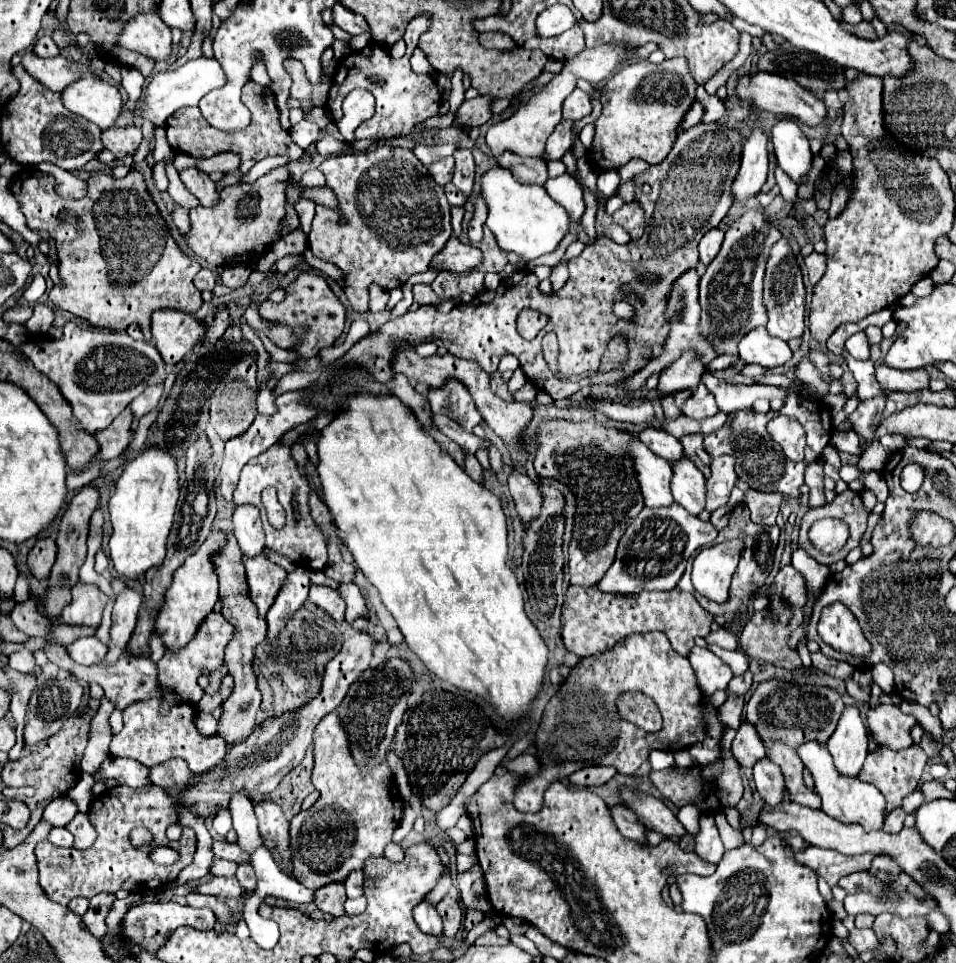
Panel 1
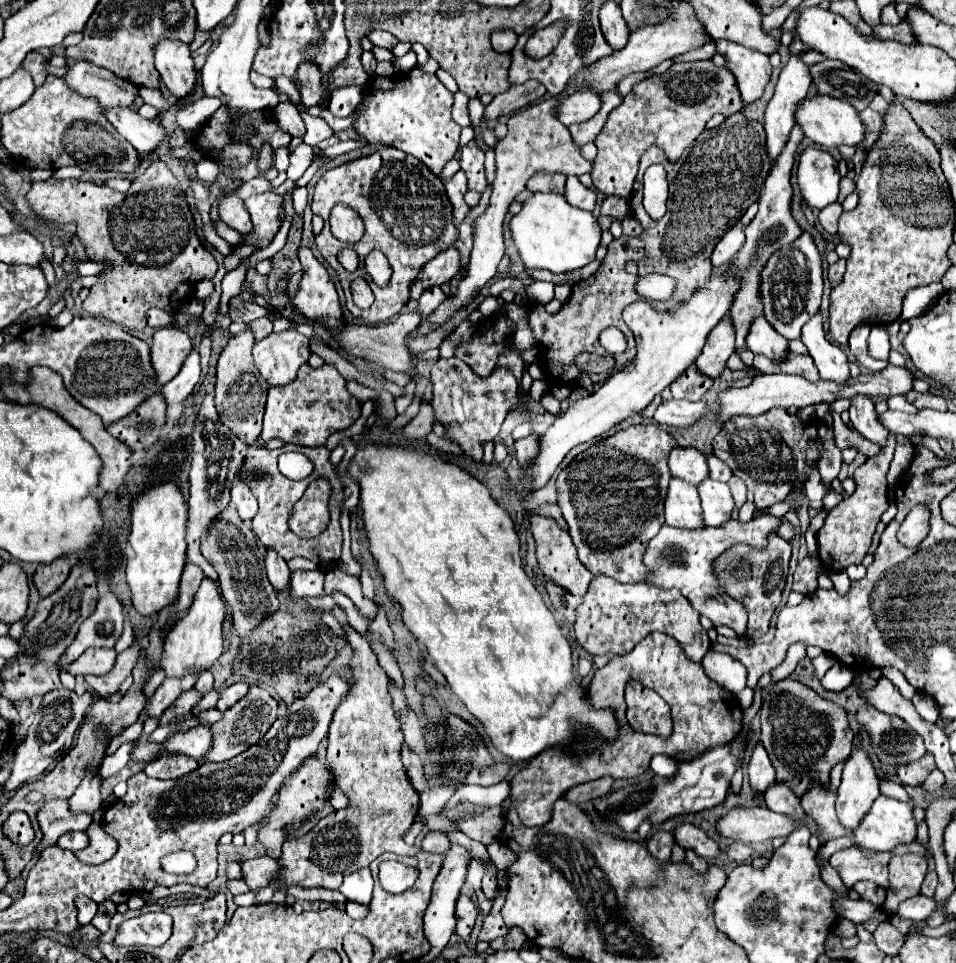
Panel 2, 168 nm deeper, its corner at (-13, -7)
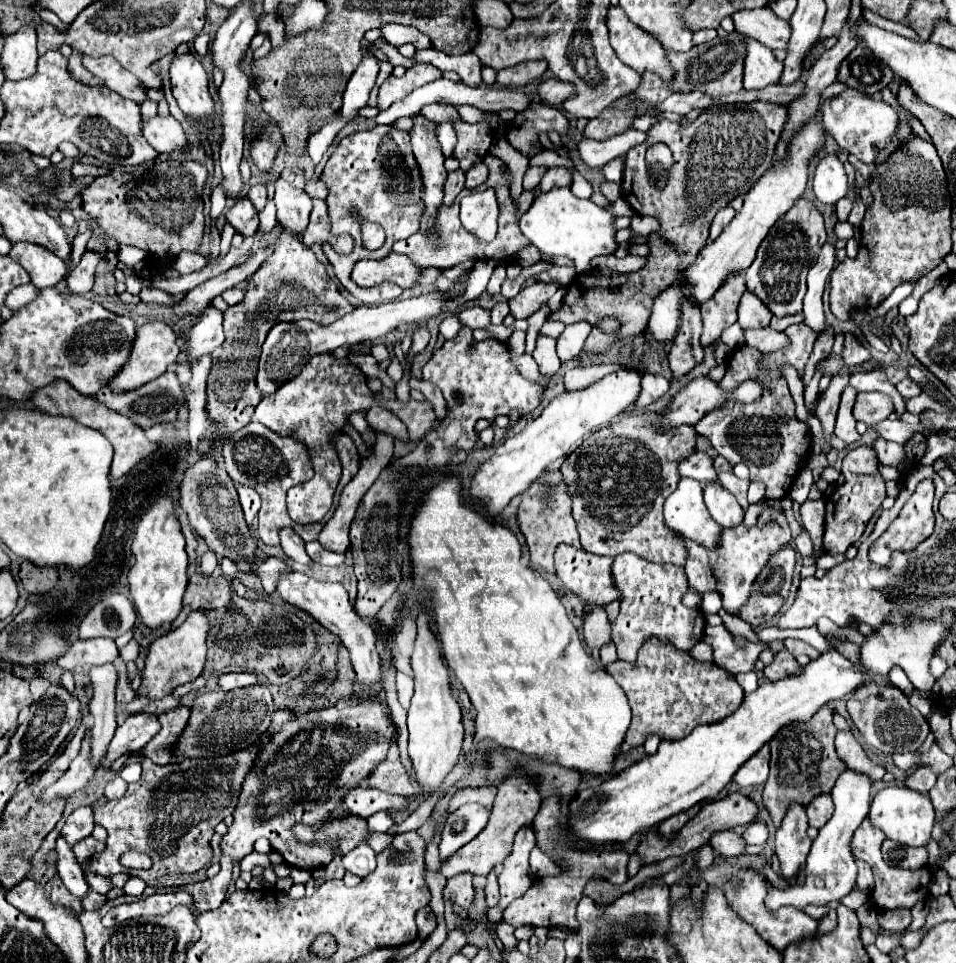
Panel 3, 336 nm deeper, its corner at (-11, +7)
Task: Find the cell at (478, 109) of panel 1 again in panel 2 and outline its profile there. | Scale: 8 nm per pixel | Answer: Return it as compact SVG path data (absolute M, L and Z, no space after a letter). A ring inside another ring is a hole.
M527 80L525 84L511 86L507 92L493 98L489 106L485 106L485 118L487 120L499 120L501 116L509 116L511 112L517 112L525 106L531 106L539 98L545 96L545 88L537 80Z

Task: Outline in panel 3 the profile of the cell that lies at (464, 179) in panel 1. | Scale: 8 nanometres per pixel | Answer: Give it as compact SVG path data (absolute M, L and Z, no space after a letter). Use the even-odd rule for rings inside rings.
M457 118L457 120L451 120L451 124L457 132L457 144L453 150L453 158L459 160L461 170L469 170L473 164L485 158L485 154L489 152L489 146L493 144L495 132L487 120L467 124L461 118Z

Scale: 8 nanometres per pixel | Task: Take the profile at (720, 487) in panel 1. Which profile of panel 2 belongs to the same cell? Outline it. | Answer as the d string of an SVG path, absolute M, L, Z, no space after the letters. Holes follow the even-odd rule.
M733 476L733 478L729 480L729 488L731 488L731 494L733 494L733 498L735 498L735 506L741 508L741 506L745 504L745 494L747 494L747 488L745 488L743 480L739 480L737 476Z

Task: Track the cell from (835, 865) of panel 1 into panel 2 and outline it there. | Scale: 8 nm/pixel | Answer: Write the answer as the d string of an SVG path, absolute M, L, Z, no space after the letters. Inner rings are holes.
M845 848L835 852L829 858L829 864L839 872L843 884L851 888L859 880L871 880L883 888L887 888L887 866L889 852L877 852L873 858L865 858L857 848Z

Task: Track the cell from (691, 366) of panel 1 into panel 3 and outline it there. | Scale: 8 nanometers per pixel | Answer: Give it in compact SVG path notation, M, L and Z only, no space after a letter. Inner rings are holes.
M733 274L709 302L701 304L701 314L703 314L703 334L701 334L701 344L703 346L713 346L713 342L719 340L721 332L737 322L737 306L741 300L741 294L745 292L745 276Z

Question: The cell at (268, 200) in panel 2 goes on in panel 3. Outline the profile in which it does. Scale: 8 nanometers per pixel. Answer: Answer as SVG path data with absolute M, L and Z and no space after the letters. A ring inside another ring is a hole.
M253 184L249 188L249 194L247 196L249 196L249 200L253 202L253 206L257 210L263 210L265 208L265 204L267 204L267 188L263 184Z

